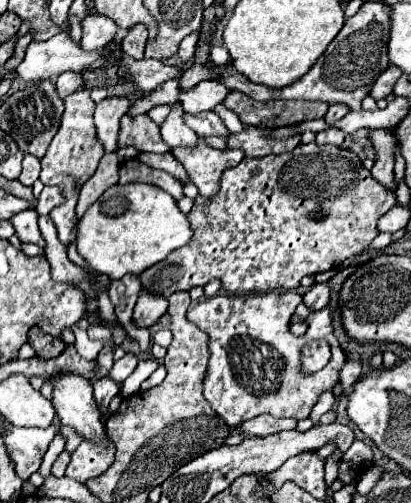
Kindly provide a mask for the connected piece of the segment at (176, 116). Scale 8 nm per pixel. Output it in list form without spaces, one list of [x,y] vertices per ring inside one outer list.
[[[171,105],[169,115],[165,121],[159,125],[161,127],[161,137],[163,141],[173,149],[175,145],[195,145],[197,135],[193,129],[183,125],[183,109],[179,105]]]

